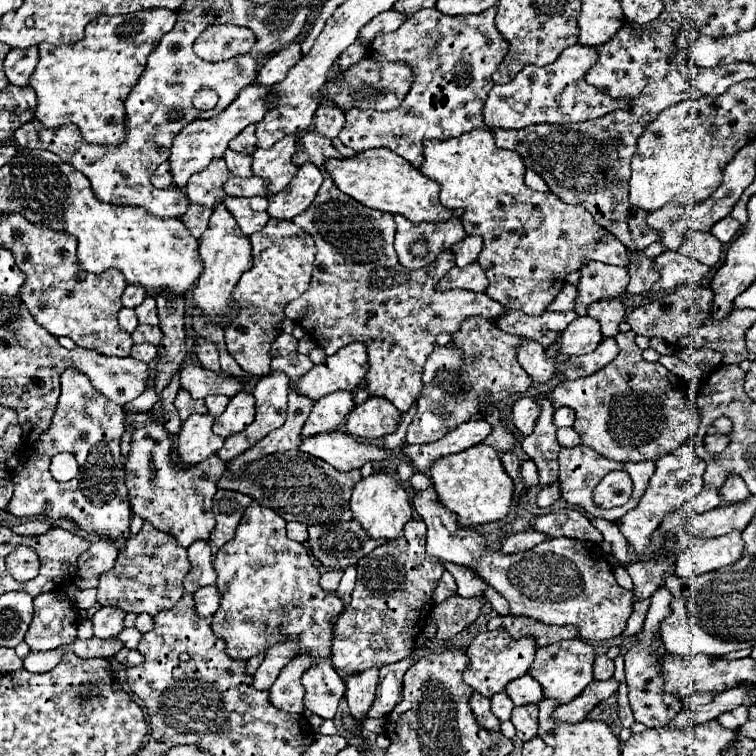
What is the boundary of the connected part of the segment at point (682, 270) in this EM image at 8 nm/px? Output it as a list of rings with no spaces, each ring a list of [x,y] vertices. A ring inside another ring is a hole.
[[[663,252],[661,256],[655,258],[655,266],[661,272],[661,280],[653,284],[653,290],[673,290],[677,286],[685,286],[685,284],[699,284],[705,274],[711,270],[709,266],[703,266],[701,262],[695,262],[687,256],[683,256],[681,252]]]

